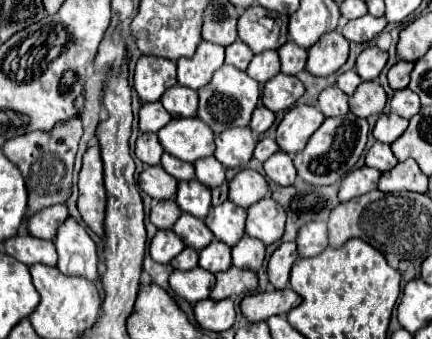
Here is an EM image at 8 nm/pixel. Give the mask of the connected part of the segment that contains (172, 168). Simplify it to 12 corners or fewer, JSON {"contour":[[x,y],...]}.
{"contour":[[168,153],[162,167],[178,181],[194,179],[194,165]]}

